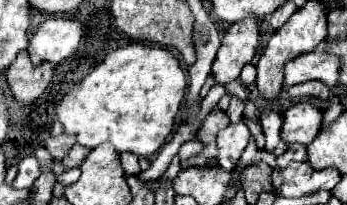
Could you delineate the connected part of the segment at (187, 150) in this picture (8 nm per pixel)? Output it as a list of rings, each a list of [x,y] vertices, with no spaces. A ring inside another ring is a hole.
[[[195,138],[195,140],[191,140],[191,142],[185,142],[185,144],[181,146],[181,150],[179,150],[179,156],[181,156],[181,160],[185,160],[185,158],[191,158],[191,156],[197,156],[197,154],[201,154],[201,150],[203,150],[203,146],[201,146],[201,142]]]

